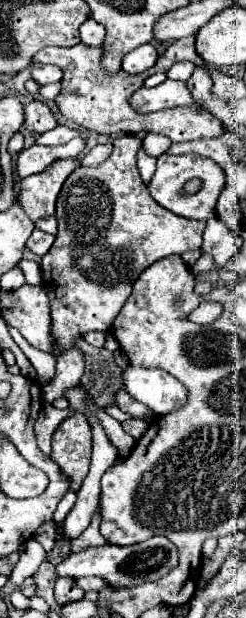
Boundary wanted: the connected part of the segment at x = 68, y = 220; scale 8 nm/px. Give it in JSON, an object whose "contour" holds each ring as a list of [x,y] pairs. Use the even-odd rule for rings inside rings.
{"contour":[[[120,136],[114,140],[112,156],[98,168],[76,168],[60,190],[60,198],[56,202],[56,220],[58,220],[58,234],[52,244],[52,250],[42,258],[42,284],[50,298],[50,314],[52,314],[52,336],[56,342],[54,356],[62,354],[64,350],[72,348],[86,332],[102,330],[108,332],[112,322],[124,302],[130,296],[134,280],[152,266],[156,260],[166,258],[170,254],[184,254],[188,250],[200,250],[202,246],[202,232],[206,222],[188,220],[182,216],[172,214],[170,210],[162,208],[160,204],[152,202],[148,188],[142,184],[138,166],[136,166],[136,152],[140,150],[142,142],[134,136]]]}

